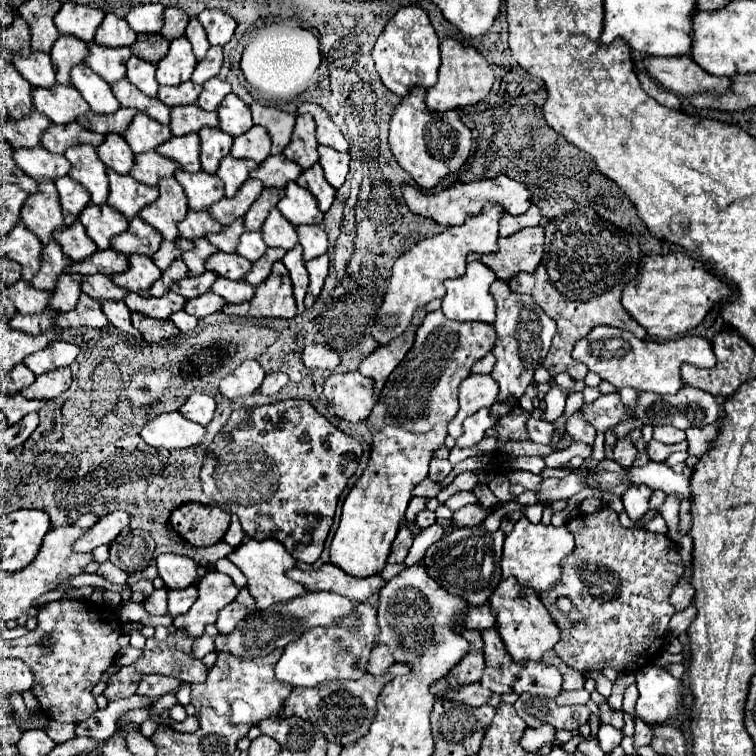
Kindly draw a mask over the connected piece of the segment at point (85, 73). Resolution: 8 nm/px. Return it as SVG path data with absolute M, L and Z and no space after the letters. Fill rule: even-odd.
M84 64L74 66L70 76L74 88L84 96L84 100L96 114L112 114L120 108L120 102L116 102L110 84L104 82L94 70L88 70L88 66Z

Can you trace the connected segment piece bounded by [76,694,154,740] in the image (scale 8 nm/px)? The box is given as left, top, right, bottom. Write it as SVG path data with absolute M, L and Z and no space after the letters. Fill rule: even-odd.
M134 694L132 698L108 702L104 710L96 710L92 718L76 724L76 736L88 736L94 740L108 740L116 732L116 718L126 714L130 708L142 708L144 704L150 706L154 700L150 696Z

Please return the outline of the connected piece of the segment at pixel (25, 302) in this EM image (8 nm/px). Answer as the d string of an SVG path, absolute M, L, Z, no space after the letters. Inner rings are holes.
M18 280L14 286L8 288L8 296L18 308L20 314L40 314L48 306L50 294L44 290L36 290L30 284Z

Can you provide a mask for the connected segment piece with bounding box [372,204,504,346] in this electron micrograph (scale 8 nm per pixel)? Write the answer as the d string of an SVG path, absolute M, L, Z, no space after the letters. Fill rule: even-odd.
M488 204L478 216L470 216L462 226L452 226L442 234L420 240L408 252L404 252L392 266L392 276L388 280L388 290L378 316L372 326L372 336L380 346L388 344L392 338L402 334L416 312L416 308L426 306L434 298L444 298L444 280L458 278L466 272L466 256L470 252L492 252L500 238L498 226L504 214L504 206Z

